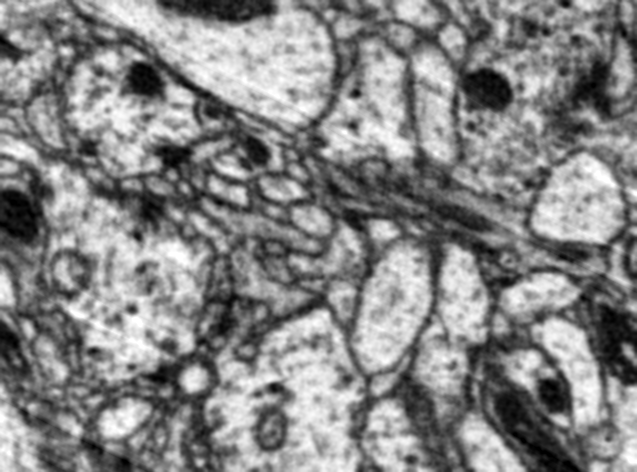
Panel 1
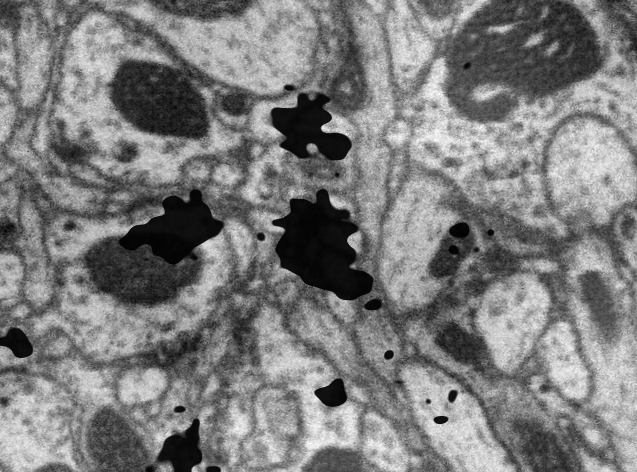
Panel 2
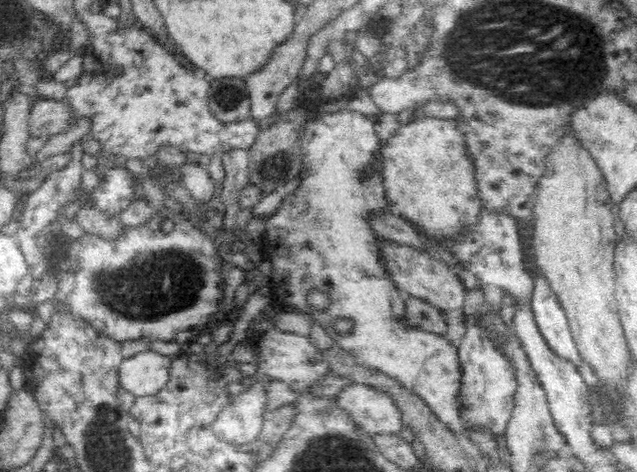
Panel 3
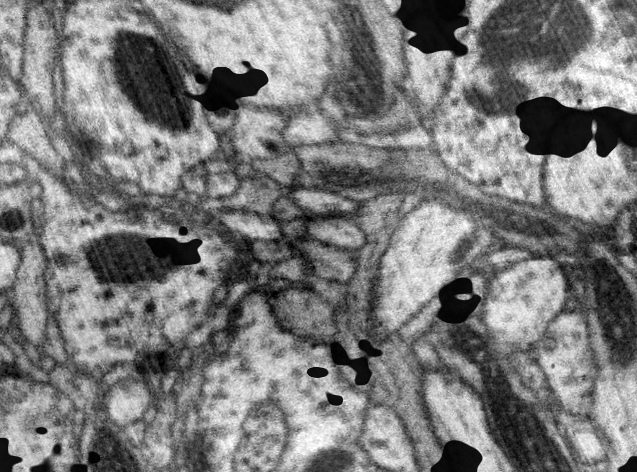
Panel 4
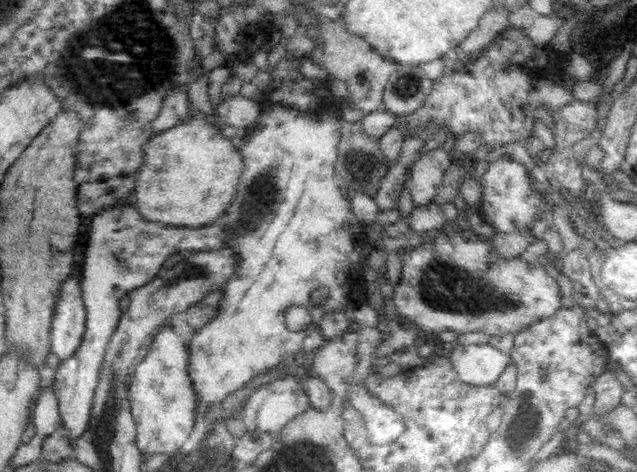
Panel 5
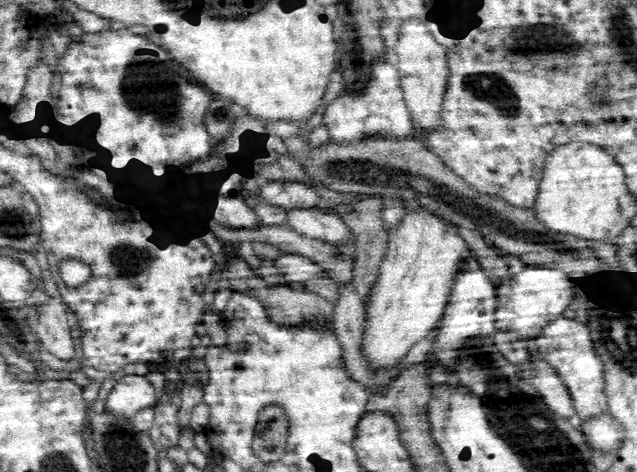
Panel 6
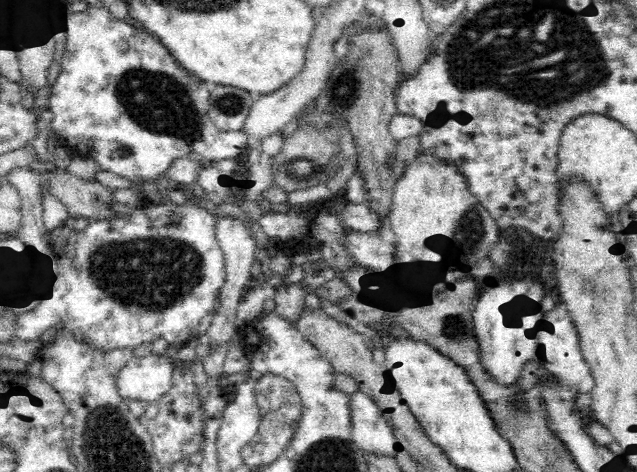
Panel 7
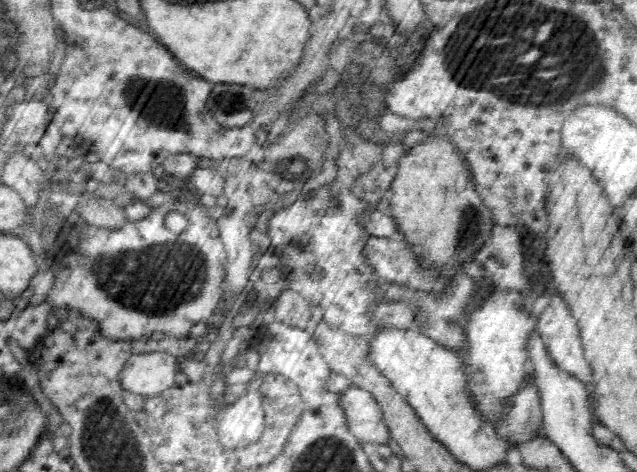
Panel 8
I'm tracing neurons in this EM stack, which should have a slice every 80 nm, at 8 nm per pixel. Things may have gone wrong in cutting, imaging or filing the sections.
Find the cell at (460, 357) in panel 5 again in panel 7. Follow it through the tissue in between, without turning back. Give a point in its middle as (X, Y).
(148, 378)

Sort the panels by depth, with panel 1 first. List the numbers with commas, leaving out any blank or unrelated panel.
1, 6, 4, 2, 7, 8, 3, 5

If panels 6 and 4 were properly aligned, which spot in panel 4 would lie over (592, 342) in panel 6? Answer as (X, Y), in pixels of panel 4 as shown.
(593, 343)

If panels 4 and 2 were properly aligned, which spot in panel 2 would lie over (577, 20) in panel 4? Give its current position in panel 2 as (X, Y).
(573, 33)

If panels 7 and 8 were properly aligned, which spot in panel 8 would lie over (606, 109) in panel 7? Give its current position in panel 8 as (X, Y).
(606, 109)

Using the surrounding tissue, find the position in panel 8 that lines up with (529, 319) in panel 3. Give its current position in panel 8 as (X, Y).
(539, 324)

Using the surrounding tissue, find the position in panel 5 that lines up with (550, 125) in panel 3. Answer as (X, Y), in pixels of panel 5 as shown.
(78, 128)

